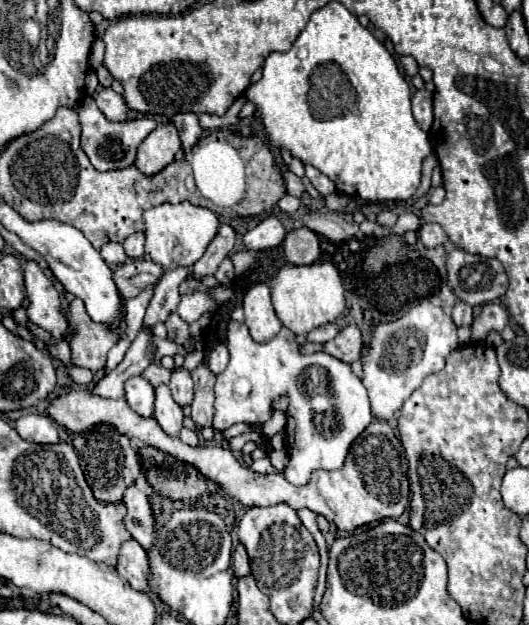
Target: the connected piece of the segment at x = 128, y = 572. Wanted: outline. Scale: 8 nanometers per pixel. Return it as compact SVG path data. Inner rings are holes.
M128 540L122 544L116 570L120 572L120 576L124 576L130 582L130 586L134 590L142 590L142 592L150 590L148 554L146 554L146 550L140 548L140 544L136 540Z

